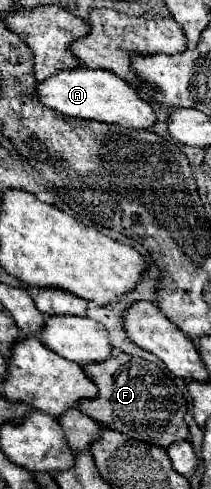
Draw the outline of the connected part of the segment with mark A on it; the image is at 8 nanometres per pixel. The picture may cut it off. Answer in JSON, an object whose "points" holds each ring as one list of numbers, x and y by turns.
{"points":[[80,66,74,70,56,72,56,76,50,76,50,80,36,84,36,94,46,108,52,108,64,116,90,118,108,124,120,124,126,128,150,128,156,120,152,106,138,96,132,84,102,68,90,70,86,66]]}

